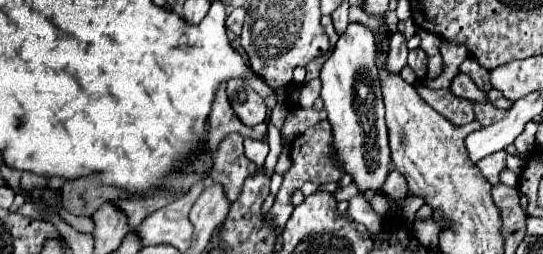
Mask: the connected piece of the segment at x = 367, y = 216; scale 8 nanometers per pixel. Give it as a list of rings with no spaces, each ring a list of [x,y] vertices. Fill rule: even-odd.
[[[359,194],[349,200],[349,209],[347,216],[355,222],[361,222],[367,226],[367,230],[371,234],[381,230],[381,218],[372,209],[371,205],[364,199],[362,194]]]

